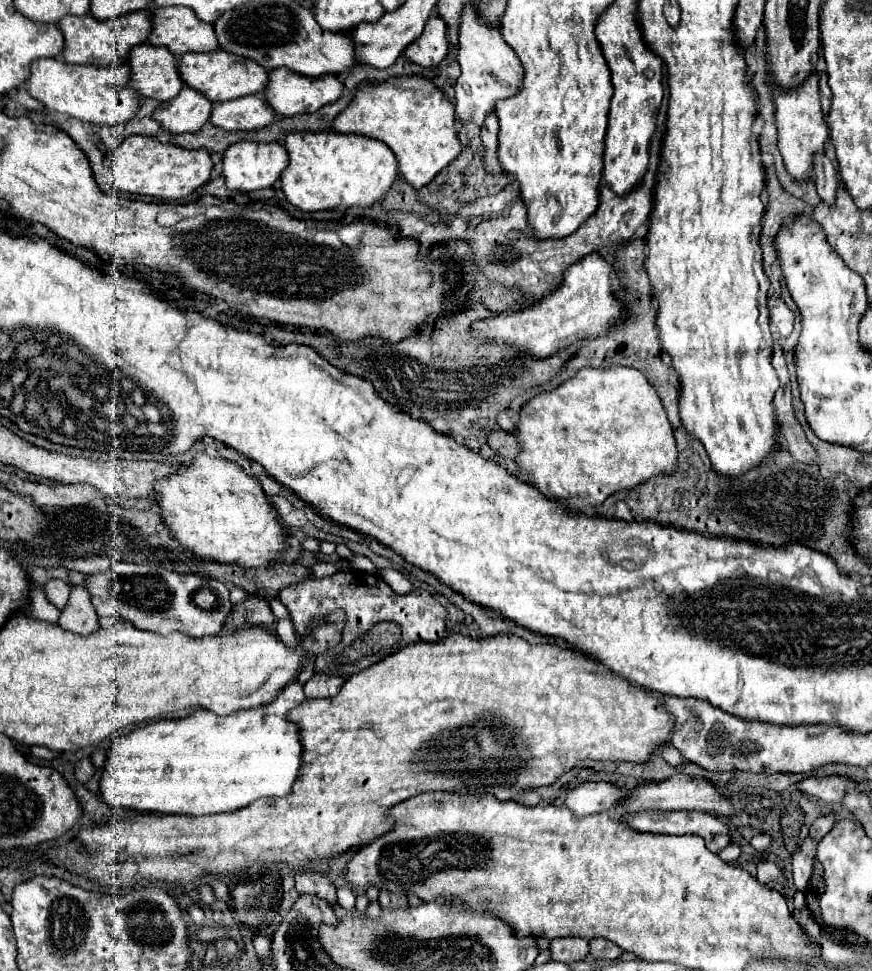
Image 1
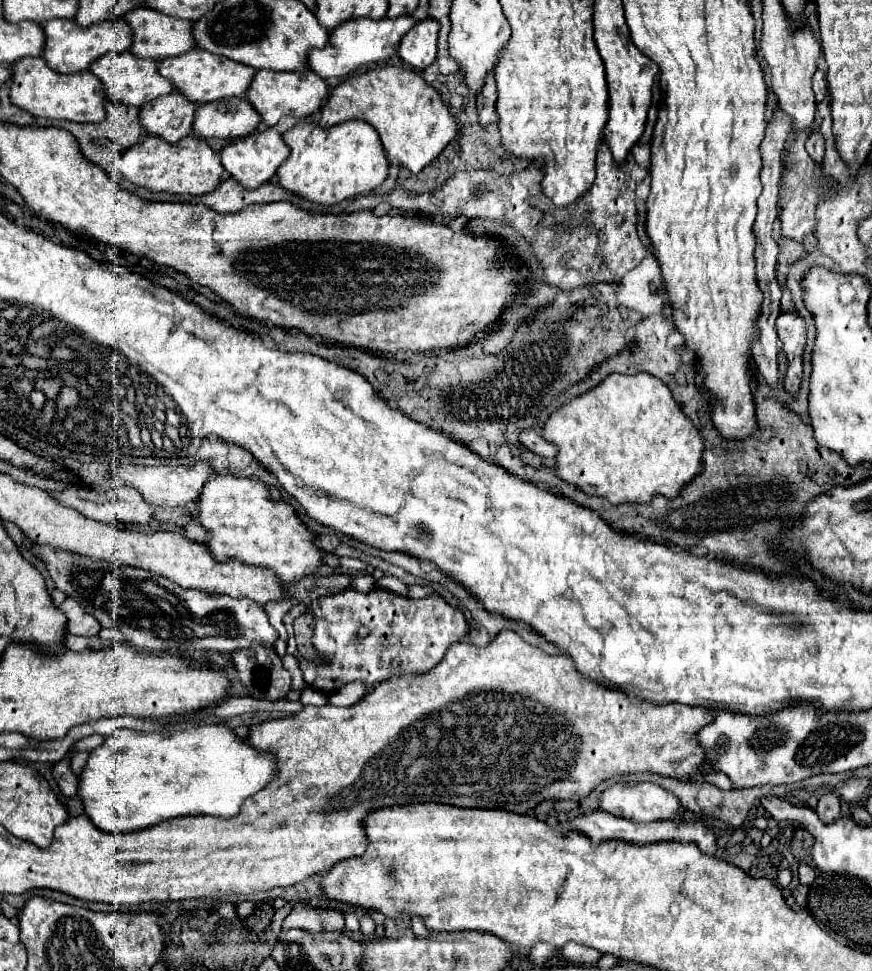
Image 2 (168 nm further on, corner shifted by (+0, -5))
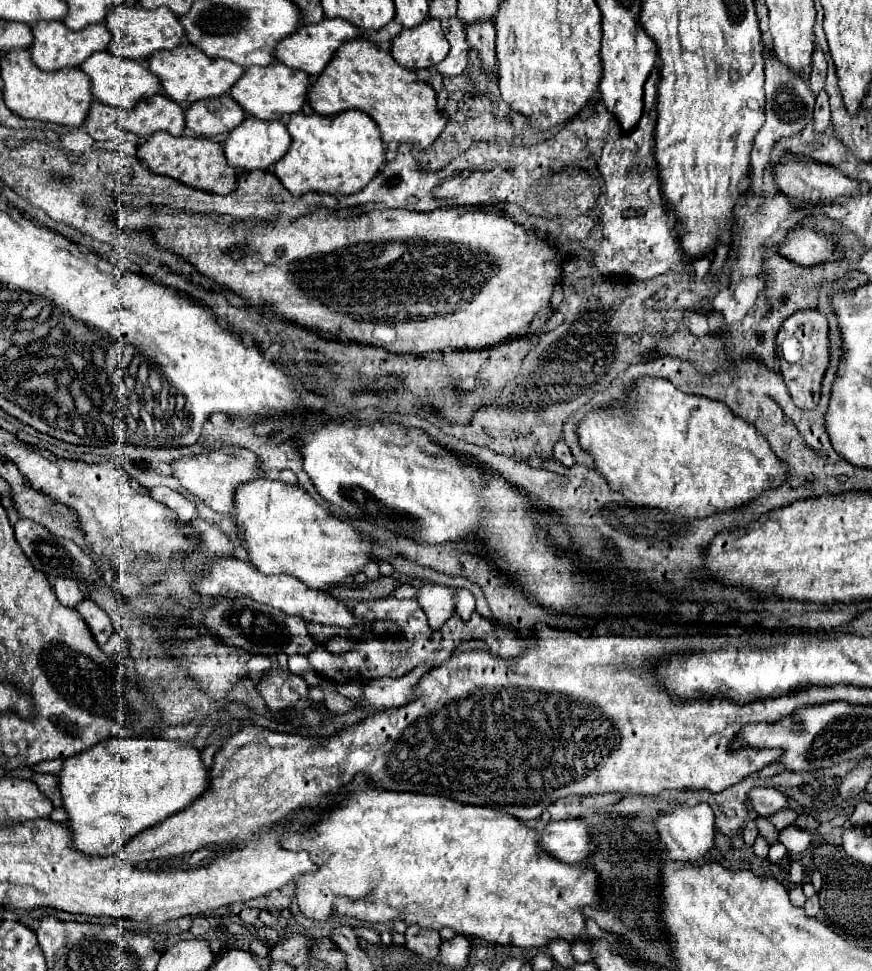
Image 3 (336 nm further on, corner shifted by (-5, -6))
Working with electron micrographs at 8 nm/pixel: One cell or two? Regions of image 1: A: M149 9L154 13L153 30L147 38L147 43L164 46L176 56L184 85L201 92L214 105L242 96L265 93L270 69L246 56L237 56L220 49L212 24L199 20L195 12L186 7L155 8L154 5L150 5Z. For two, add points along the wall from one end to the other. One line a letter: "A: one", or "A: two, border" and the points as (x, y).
A: two, border (219, 49), (205, 52), (188, 51), (177, 58)

